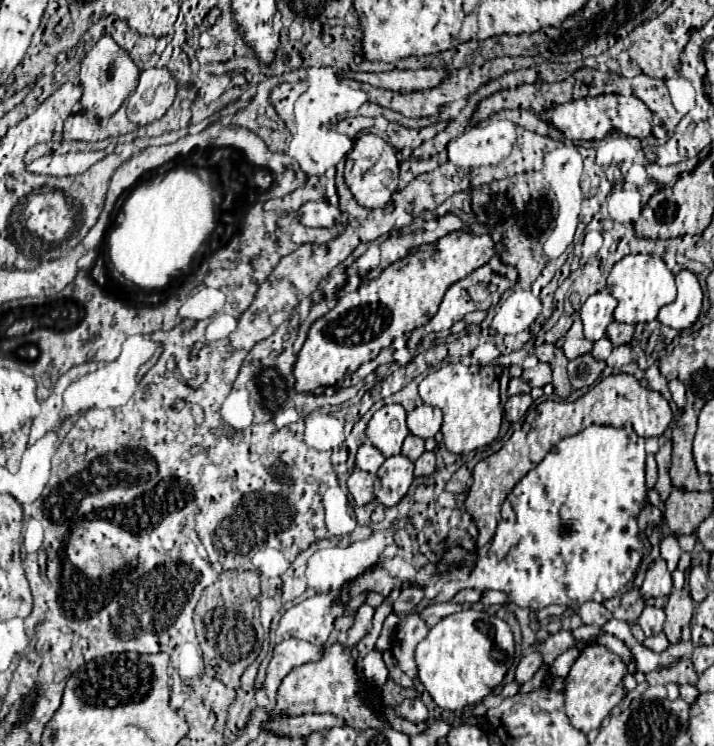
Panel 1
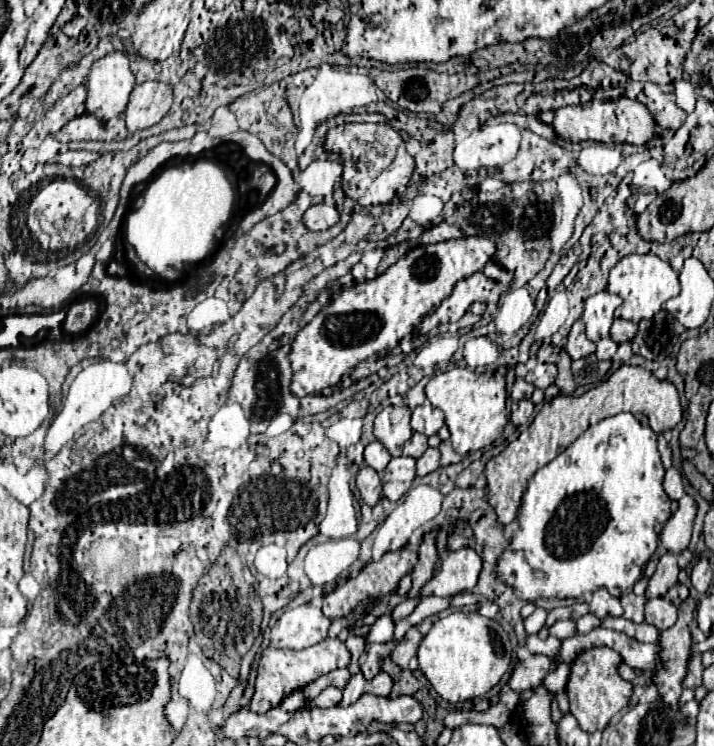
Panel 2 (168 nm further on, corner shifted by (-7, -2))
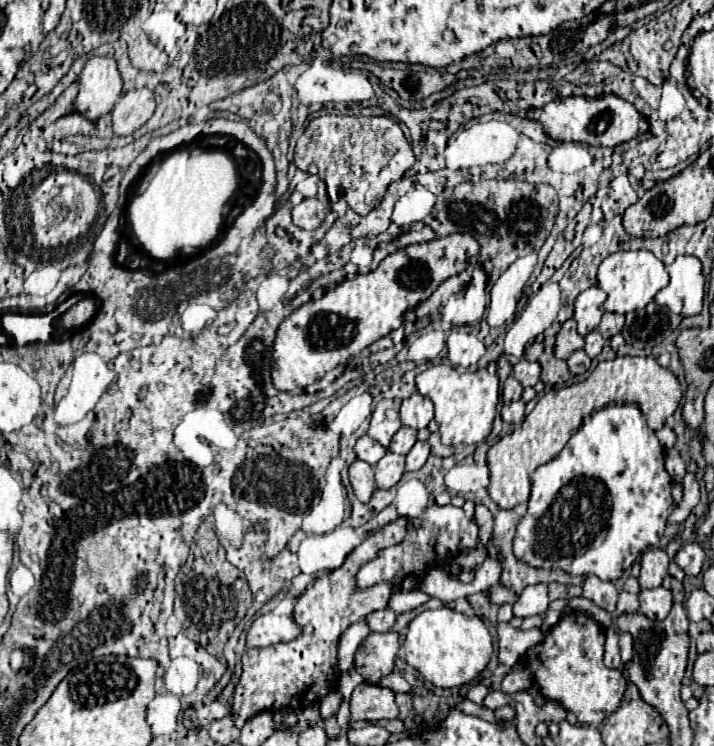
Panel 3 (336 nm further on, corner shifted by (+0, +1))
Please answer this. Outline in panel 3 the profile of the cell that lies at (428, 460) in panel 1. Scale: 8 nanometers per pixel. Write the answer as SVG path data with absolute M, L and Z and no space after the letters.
M416 442L414 448L406 456L406 470L420 470L430 456L428 442Z

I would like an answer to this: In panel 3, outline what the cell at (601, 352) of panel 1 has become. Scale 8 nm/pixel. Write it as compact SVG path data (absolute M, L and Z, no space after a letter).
M592 330L592 332L586 336L586 346L584 346L584 350L586 350L586 354L588 354L590 358L596 358L596 356L602 352L604 344L606 344L606 340L600 336L600 332L598 332L598 330Z

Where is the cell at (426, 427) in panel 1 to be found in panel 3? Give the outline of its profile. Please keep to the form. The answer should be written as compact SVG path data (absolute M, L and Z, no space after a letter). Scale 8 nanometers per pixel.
M414 392L400 406L400 420L402 420L402 424L410 426L414 430L426 428L432 418L434 418L434 404L432 404L432 400L420 396L418 392Z

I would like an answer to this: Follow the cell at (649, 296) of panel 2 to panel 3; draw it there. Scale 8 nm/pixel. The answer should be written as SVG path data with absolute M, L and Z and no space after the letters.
M648 250L616 252L602 260L602 264L598 268L598 286L608 294L608 298L604 302L604 310L616 312L616 314L626 314L626 312L646 308L646 304L650 304L654 300L656 292L668 286L668 272L666 272L666 266L662 264L662 260L658 260Z

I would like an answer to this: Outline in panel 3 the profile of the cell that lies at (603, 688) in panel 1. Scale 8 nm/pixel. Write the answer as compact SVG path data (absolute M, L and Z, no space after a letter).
M584 614L562 618L546 636L546 640L528 650L522 662L532 668L534 682L544 692L544 698L560 702L566 710L574 712L584 726L600 726L612 714L624 696L626 680L620 670L610 670L602 664L604 656L604 628Z

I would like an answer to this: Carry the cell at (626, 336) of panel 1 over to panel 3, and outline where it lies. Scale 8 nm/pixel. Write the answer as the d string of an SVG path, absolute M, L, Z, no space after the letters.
M604 312L598 330L600 330L600 334L602 334L606 340L610 340L614 334L620 334L622 328L624 328L624 316L622 316L622 314Z

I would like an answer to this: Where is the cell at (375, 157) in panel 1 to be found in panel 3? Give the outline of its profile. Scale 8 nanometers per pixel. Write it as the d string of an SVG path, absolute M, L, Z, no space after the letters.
M320 116L314 118L298 138L294 162L300 170L320 174L330 198L334 190L358 214L368 214L380 204L386 188L400 180L414 164L414 154L396 120L386 116Z

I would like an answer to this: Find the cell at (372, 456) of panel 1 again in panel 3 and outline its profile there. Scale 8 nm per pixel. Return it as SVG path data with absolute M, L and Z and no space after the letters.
M362 436L362 438L356 442L354 452L356 452L356 456L358 456L360 460L368 462L370 466L376 466L378 460L386 454L386 450L384 450L376 440L372 440L370 436Z

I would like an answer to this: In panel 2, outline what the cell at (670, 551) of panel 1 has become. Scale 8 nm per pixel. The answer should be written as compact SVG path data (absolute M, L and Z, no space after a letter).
M691 495L679 499L679 509L673 513L673 517L665 523L661 531L661 543L667 547L667 551L681 553L683 549L687 549L695 513L697 513L697 501Z

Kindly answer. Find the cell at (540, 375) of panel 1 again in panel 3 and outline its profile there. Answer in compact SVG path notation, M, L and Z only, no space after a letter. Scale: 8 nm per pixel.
M520 360L520 362L512 368L512 376L518 378L522 386L534 386L534 384L540 380L540 364L538 364L538 362Z

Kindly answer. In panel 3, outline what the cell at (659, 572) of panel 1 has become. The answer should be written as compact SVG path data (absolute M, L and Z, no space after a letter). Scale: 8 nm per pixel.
M648 548L642 556L642 570L638 576L640 588L658 588L664 580L664 576L668 574L668 554L660 548Z

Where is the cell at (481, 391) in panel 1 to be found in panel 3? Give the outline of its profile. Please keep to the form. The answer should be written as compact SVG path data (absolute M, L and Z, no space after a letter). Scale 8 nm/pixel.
M496 362L490 363L484 370L464 372L464 374L446 364L430 366L428 370L416 376L416 388L422 396L434 402L436 408L434 420L440 426L442 444L448 446L480 444L490 434L496 416L496 404L500 398Z

